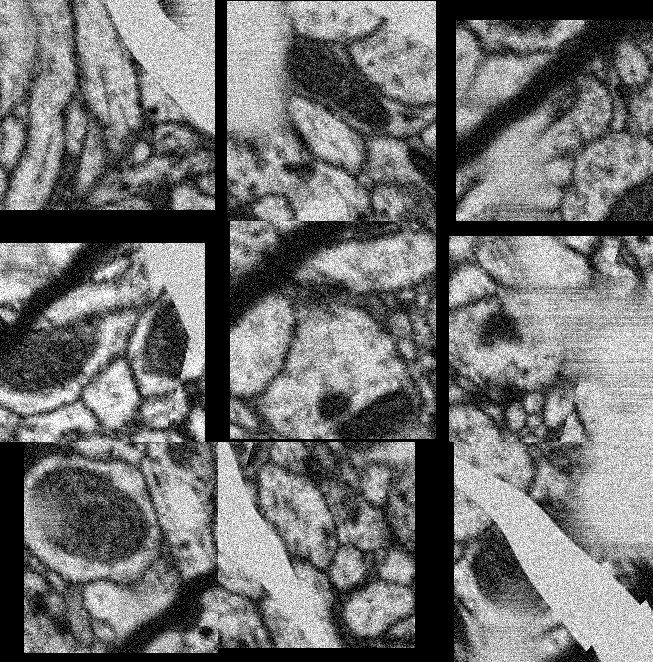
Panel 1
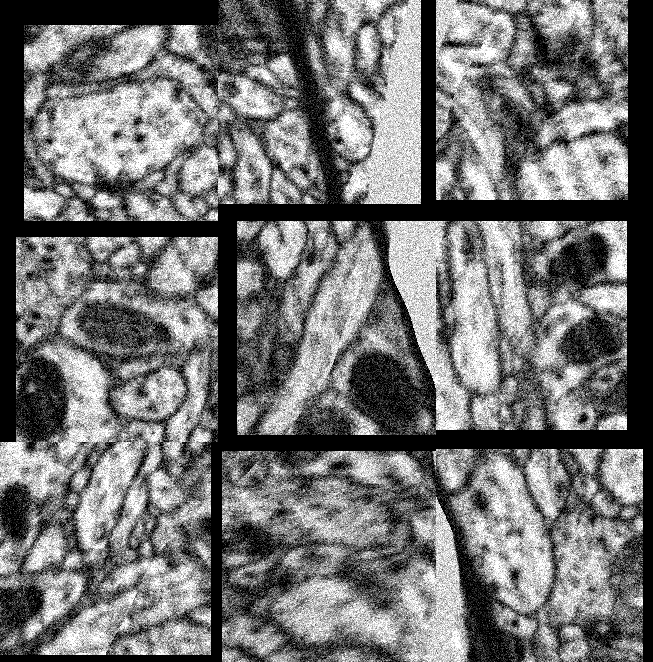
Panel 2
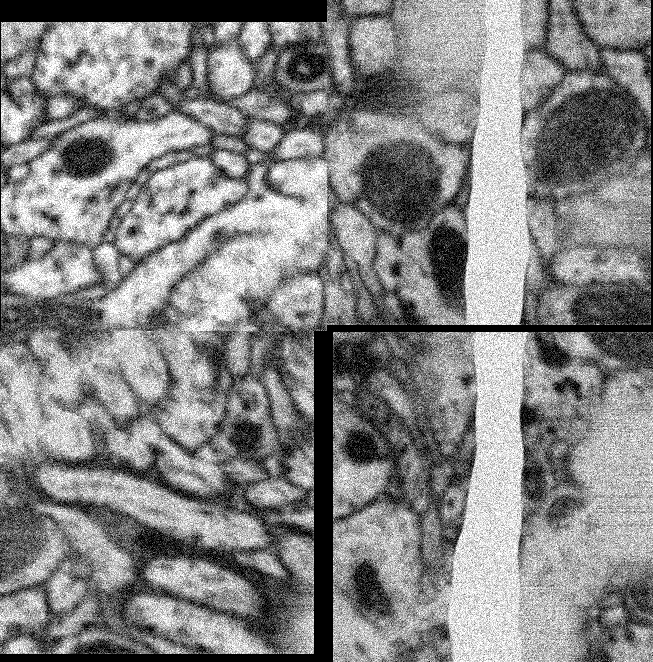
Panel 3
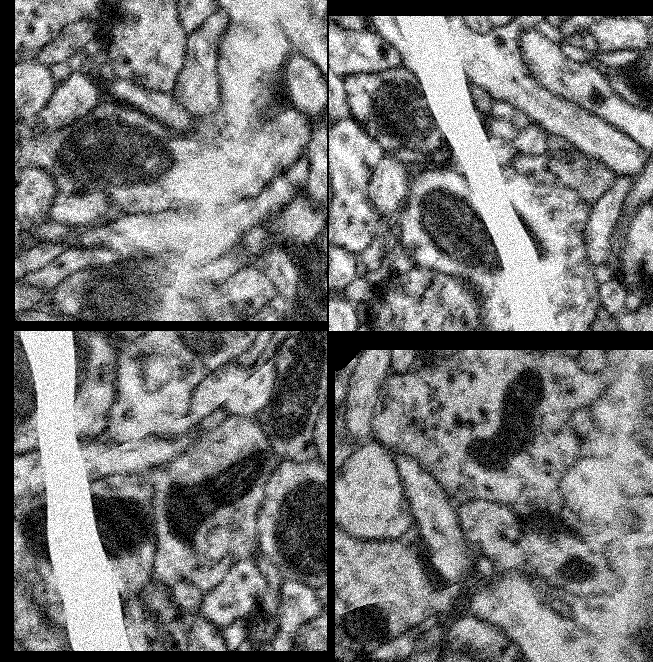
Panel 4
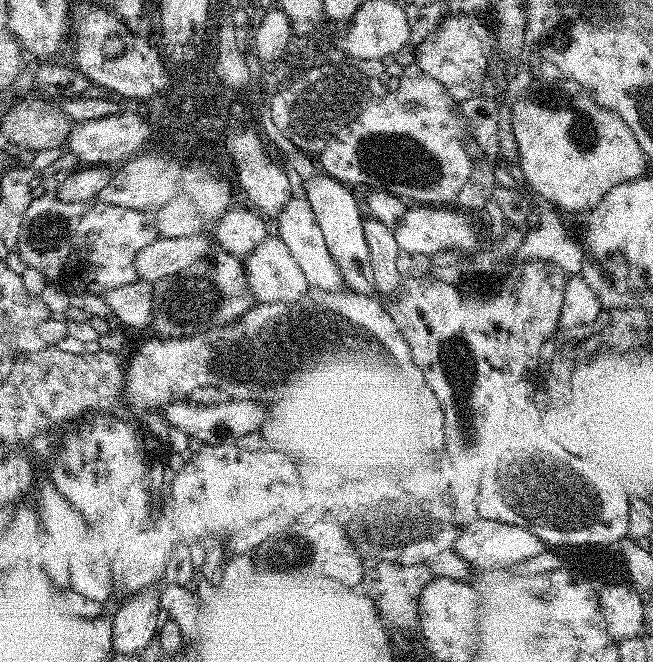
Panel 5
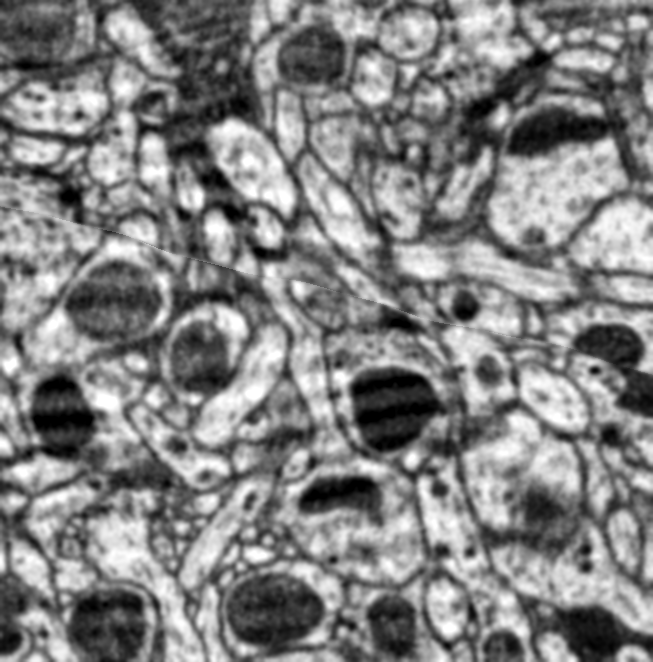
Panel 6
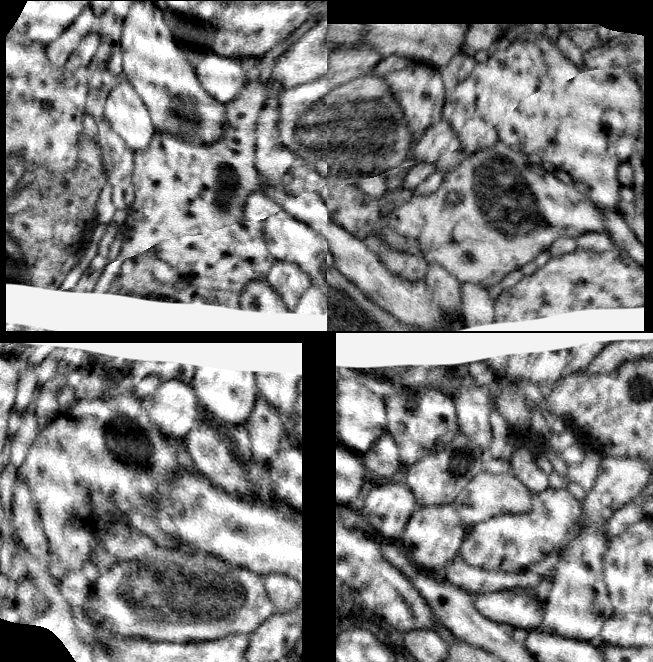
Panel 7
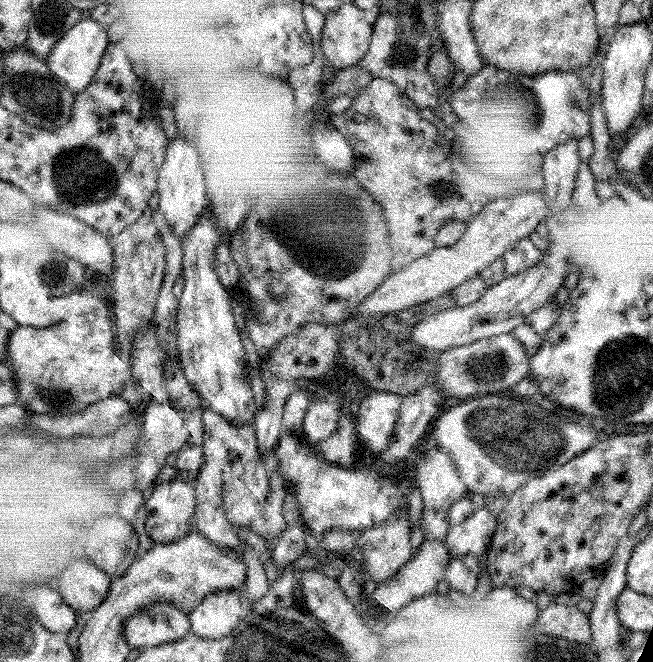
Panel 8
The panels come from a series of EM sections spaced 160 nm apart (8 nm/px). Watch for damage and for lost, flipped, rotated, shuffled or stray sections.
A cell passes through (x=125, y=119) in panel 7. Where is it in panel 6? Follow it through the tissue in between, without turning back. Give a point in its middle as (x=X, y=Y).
(x=548, y=394)

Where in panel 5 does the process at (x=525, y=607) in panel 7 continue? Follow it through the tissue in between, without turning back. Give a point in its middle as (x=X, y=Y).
(x=87, y=184)

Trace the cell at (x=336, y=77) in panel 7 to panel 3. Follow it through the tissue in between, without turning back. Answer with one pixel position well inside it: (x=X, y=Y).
(x=528, y=78)

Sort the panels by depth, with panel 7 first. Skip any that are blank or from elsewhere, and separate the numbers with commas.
7, 3, 5, 1, 4, 6, 8, 2

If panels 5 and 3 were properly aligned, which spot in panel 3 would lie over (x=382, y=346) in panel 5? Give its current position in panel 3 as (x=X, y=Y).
(x=599, y=339)

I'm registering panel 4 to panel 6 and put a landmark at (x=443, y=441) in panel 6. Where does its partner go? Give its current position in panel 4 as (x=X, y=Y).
(x=99, y=473)

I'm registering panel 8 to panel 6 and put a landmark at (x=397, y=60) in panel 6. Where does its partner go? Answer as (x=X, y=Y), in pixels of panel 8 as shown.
(x=135, y=535)

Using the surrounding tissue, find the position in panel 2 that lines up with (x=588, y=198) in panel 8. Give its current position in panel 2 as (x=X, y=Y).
(x=91, y=545)

